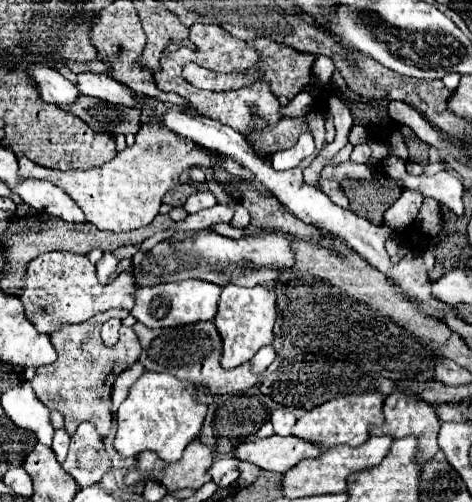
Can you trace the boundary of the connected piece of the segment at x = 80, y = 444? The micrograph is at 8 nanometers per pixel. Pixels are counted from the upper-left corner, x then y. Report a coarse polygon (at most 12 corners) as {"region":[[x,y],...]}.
{"region":[[79,424],[63,470],[91,486],[111,468],[101,434]]}

